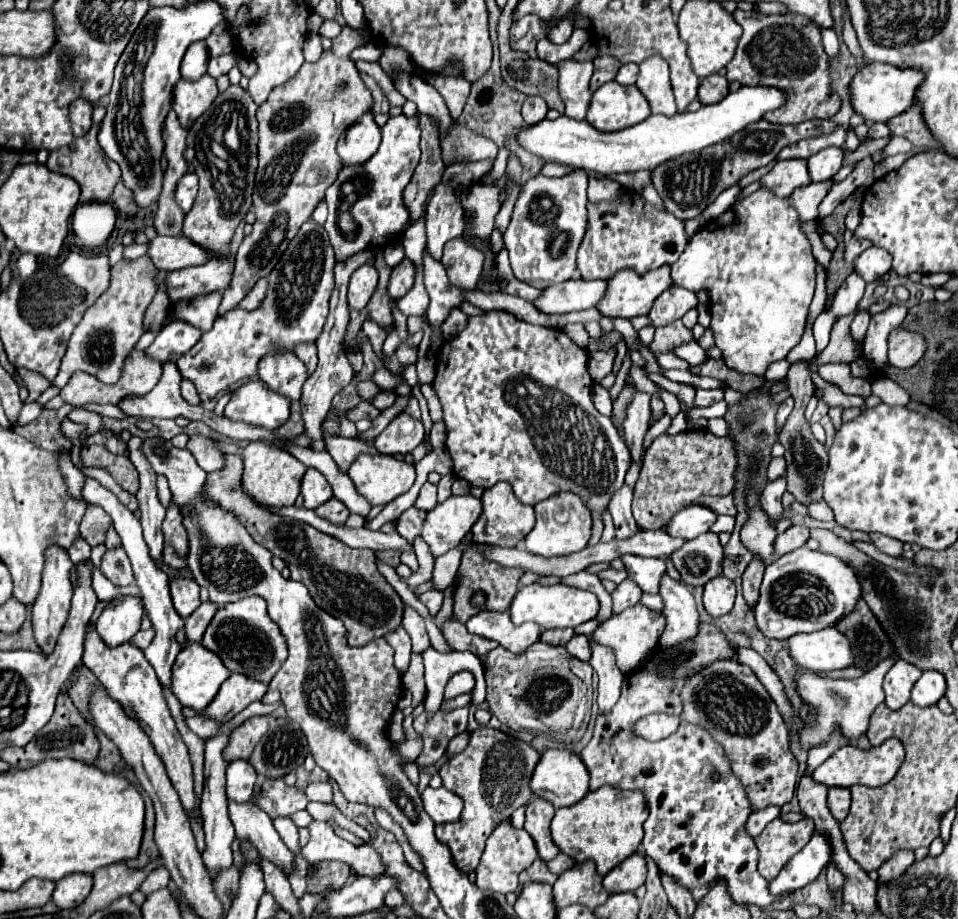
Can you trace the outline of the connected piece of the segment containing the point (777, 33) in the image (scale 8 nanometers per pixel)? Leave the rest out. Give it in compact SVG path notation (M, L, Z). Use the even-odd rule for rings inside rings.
M736 10L734 20L744 28L744 34L740 38L736 56L726 64L726 78L738 80L742 86L772 86L782 92L786 92L786 102L782 108L776 108L774 112L766 112L764 120L772 124L800 124L806 120L824 120L832 118L840 110L840 96L834 92L830 76L828 76L828 56L824 52L822 40L820 40L820 28L818 24L802 14L760 14L760 12L744 12Z

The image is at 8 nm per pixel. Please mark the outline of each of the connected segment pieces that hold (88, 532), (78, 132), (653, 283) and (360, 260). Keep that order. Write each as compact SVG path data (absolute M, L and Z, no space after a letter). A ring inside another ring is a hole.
M90 504L86 510L86 516L82 518L80 534L94 548L94 546L100 546L106 542L106 532L108 532L110 524L112 524L110 516L106 512L102 512L102 508Z
M76 100L70 106L70 122L74 136L84 136L92 126L92 104L86 104L84 100Z
M670 266L666 268L658 268L654 272L634 272L632 268L624 268L622 272L616 272L610 280L608 280L608 288L606 288L606 294L602 296L602 300L596 304L596 310L602 314L602 316L608 316L608 318L634 318L634 316L642 316L642 314L648 314L650 308L652 308L652 302L666 290L672 286L672 280L670 280Z
M364 250L364 252L358 252L356 256L352 256L346 264L336 264L334 268L334 290L332 290L332 296L330 296L330 314L328 314L328 320L324 324L324 330L318 338L318 368L314 370L314 374L306 380L304 388L302 388L302 418L304 418L304 424L306 424L306 434L314 440L312 442L312 448L316 450L324 450L324 440L322 440L322 432L320 432L320 424L324 420L324 416L328 414L330 410L330 402L332 398L344 388L350 384L352 376L354 376L354 370L348 362L348 358L344 356L344 350L342 350L342 338L346 334L346 326L348 326L348 302L346 302L346 290L348 290L348 280L352 276L352 272L356 268L360 268L362 264L368 264L372 262L372 252L370 250Z

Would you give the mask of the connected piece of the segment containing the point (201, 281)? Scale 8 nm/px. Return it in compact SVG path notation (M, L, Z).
M230 256L226 262L208 260L206 264L200 266L190 266L184 270L164 274L170 304L174 306L178 300L190 300L198 294L224 290L230 284L232 264L234 256Z

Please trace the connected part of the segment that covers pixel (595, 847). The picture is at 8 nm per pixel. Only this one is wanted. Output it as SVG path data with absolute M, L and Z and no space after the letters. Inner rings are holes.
M602 786L586 794L578 804L556 810L552 820L552 840L560 852L568 854L576 862L594 860L598 874L606 876L612 868L638 850L642 842L642 824L646 818L648 802L642 792Z

